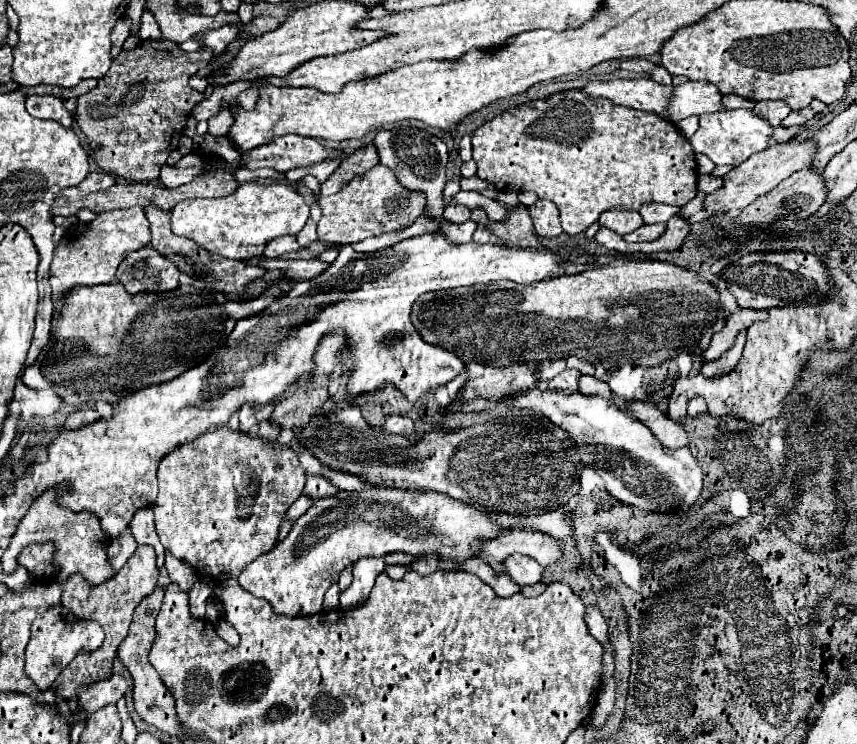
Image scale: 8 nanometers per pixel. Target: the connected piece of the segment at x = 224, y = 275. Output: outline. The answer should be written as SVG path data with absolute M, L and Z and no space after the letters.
M147 204L145 216L151 222L151 234L153 234L151 244L153 244L153 248L159 254L163 254L165 258L169 258L181 272L189 274L195 280L201 280L201 282L209 284L213 290L219 290L219 292L225 292L225 294L231 294L231 296L245 296L245 286L267 274L259 266L247 266L245 262L237 262L237 260L221 258L217 254L209 254L207 250L203 250L203 246L197 246L197 242L193 242L189 238L183 238L183 236L175 236L171 232L171 226L169 226L169 220L171 220L169 210L161 210L155 204Z

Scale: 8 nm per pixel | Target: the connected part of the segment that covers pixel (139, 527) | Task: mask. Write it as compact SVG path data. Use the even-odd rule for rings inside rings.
M148 506L137 510L129 527L139 545L151 545L154 548L157 568L162 568L164 566L165 551L155 530L152 508Z

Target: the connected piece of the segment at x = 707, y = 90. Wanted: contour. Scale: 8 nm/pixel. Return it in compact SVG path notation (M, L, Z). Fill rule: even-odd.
M685 82L675 86L669 102L669 118L679 122L693 114L711 114L727 110L723 106L723 94L711 82Z

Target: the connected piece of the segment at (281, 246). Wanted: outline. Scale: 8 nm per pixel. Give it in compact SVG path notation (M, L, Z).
M283 236L269 240L269 246L265 246L265 256L285 256L299 250L303 250L303 246L297 244L295 236Z

